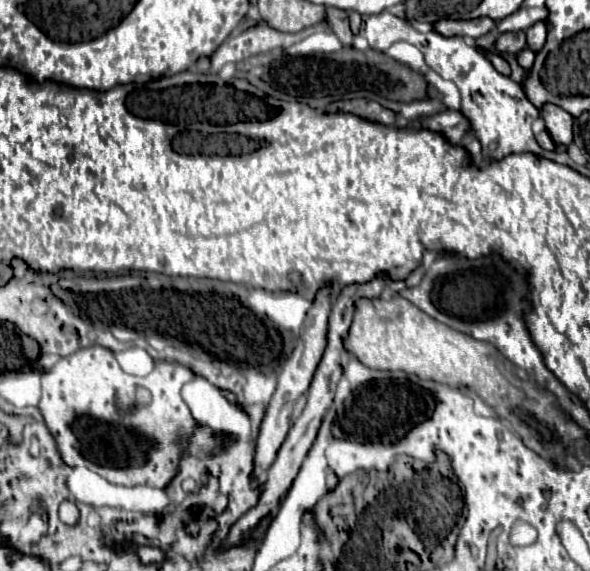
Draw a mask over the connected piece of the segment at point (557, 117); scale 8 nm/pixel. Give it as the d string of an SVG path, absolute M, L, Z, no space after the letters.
M544 106L542 118L544 118L546 128L548 128L548 132L556 144L564 144L564 146L572 144L572 140L574 140L574 136L572 136L574 118L570 114L566 114L558 106Z

